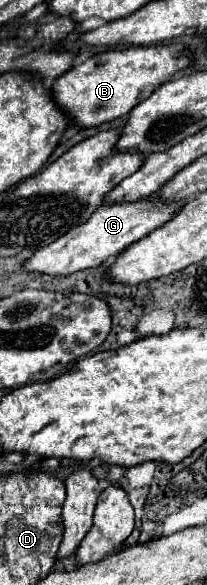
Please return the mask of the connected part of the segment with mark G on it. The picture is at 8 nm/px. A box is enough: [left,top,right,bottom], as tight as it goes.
[25,196,179,276]

